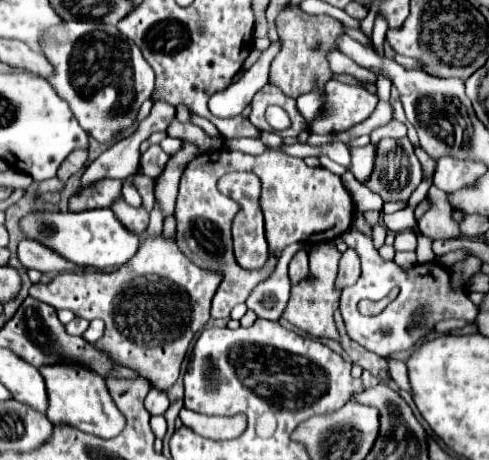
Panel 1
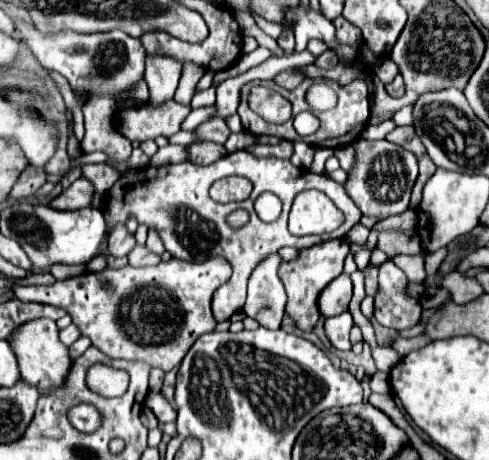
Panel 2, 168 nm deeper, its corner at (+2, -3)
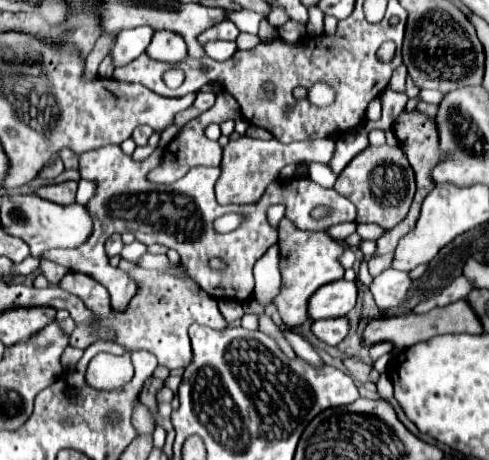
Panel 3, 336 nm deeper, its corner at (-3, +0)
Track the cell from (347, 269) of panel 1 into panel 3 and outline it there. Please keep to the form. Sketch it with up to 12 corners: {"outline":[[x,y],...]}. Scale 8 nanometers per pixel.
{"outline":[[338,279],[310,297],[310,319],[344,317],[356,283]]}

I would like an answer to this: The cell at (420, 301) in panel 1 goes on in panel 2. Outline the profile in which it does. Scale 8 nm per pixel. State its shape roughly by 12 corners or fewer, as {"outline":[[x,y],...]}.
{"outline":[[343,312],[325,320],[327,338],[337,350],[351,350],[353,318]]}

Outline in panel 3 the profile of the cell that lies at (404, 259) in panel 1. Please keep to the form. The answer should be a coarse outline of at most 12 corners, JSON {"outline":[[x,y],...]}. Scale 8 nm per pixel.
{"outline":[[386,269],[368,289],[378,309],[398,307],[410,289],[408,273]]}

